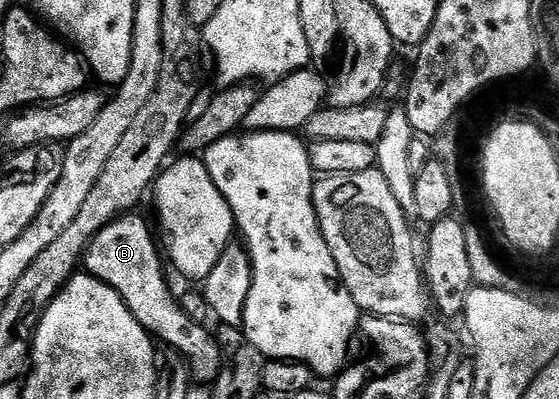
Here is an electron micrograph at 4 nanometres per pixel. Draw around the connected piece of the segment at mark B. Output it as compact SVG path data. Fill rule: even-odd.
M127 214L104 226L104 230L100 230L100 234L92 238L92 242L86 247L84 268L89 275L95 276L97 280L116 290L116 294L120 294L124 306L128 306L136 322L140 322L140 326L151 337L159 341L162 339L168 347L175 348L190 363L190 372L196 379L213 381L220 367L217 339L212 332L210 336L211 329L207 325L192 322L192 318L188 318L182 308L179 297L170 293L162 260L164 264L164 256L156 243L155 233L154 236L150 233L149 226L138 214Z

